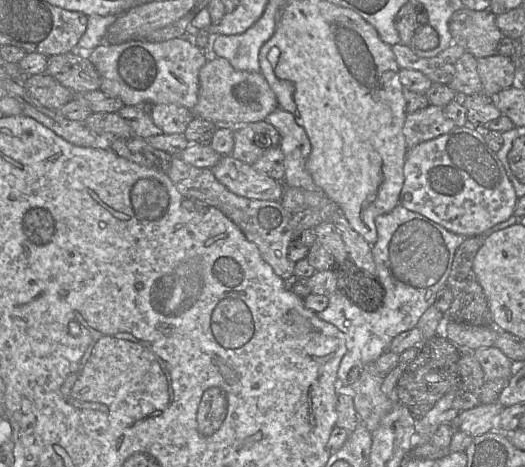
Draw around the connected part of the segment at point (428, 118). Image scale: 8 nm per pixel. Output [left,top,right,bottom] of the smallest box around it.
[403,105,456,149]

